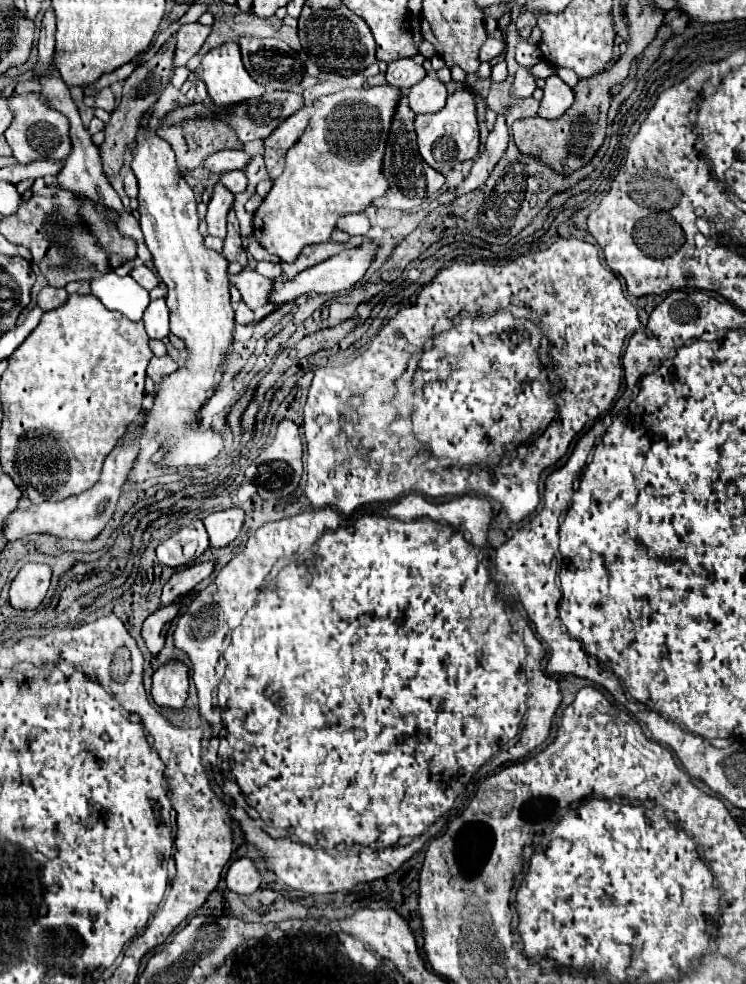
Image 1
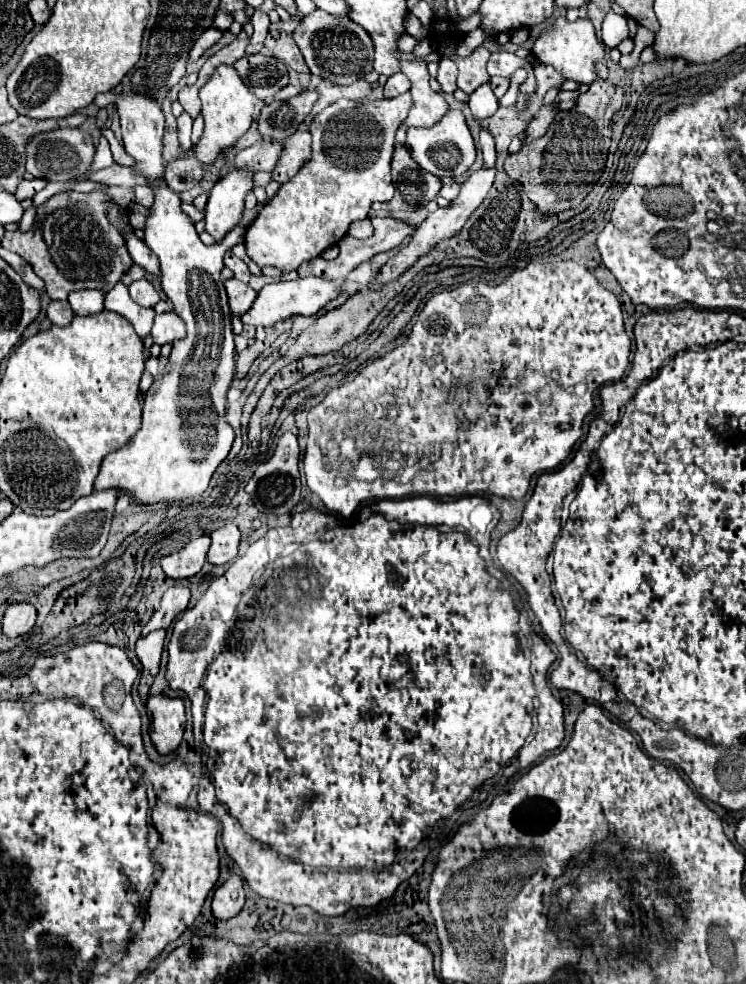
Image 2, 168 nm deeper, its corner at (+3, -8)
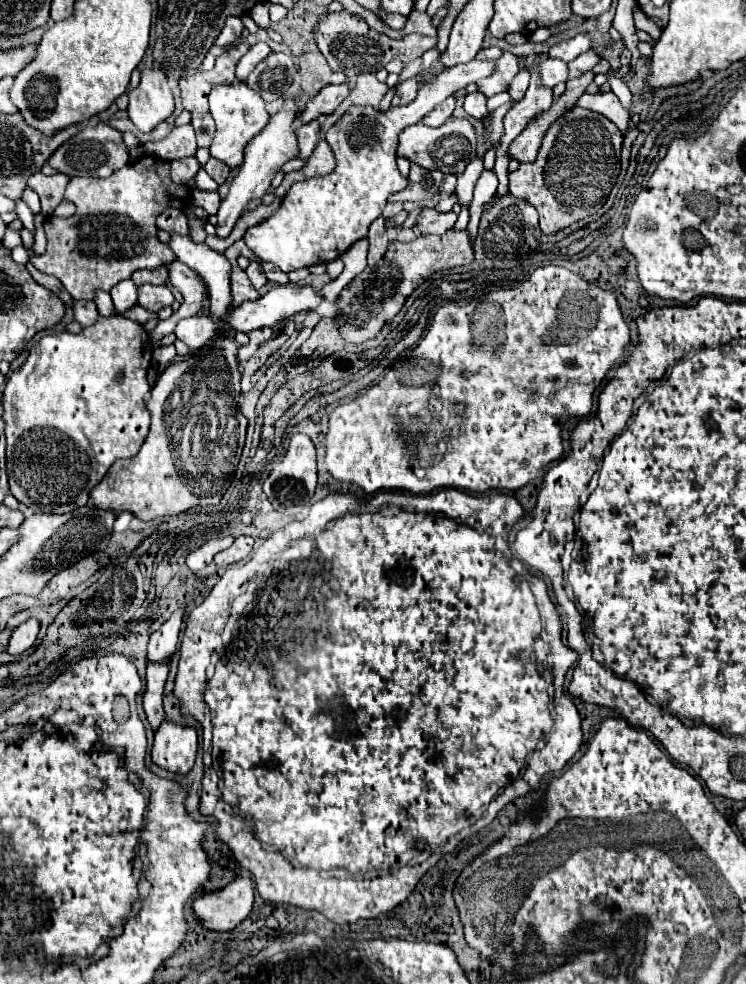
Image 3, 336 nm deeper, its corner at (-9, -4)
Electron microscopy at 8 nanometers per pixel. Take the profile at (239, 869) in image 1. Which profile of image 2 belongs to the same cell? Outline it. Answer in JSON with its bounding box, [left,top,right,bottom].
[211,875,245,921]

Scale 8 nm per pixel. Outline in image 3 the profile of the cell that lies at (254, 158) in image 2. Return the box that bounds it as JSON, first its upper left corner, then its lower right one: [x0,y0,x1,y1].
[295,121,319,159]

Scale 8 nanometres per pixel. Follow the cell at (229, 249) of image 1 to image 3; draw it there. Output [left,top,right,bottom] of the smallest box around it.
[245,261,267,289]

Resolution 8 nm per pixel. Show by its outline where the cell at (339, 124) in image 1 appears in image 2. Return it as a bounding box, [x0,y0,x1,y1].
[245,93,413,273]

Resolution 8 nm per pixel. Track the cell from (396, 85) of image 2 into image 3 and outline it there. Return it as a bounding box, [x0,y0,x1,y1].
[391,77,419,105]

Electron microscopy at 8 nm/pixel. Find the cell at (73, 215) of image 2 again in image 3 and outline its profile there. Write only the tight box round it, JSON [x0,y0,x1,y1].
[27,155,191,299]

